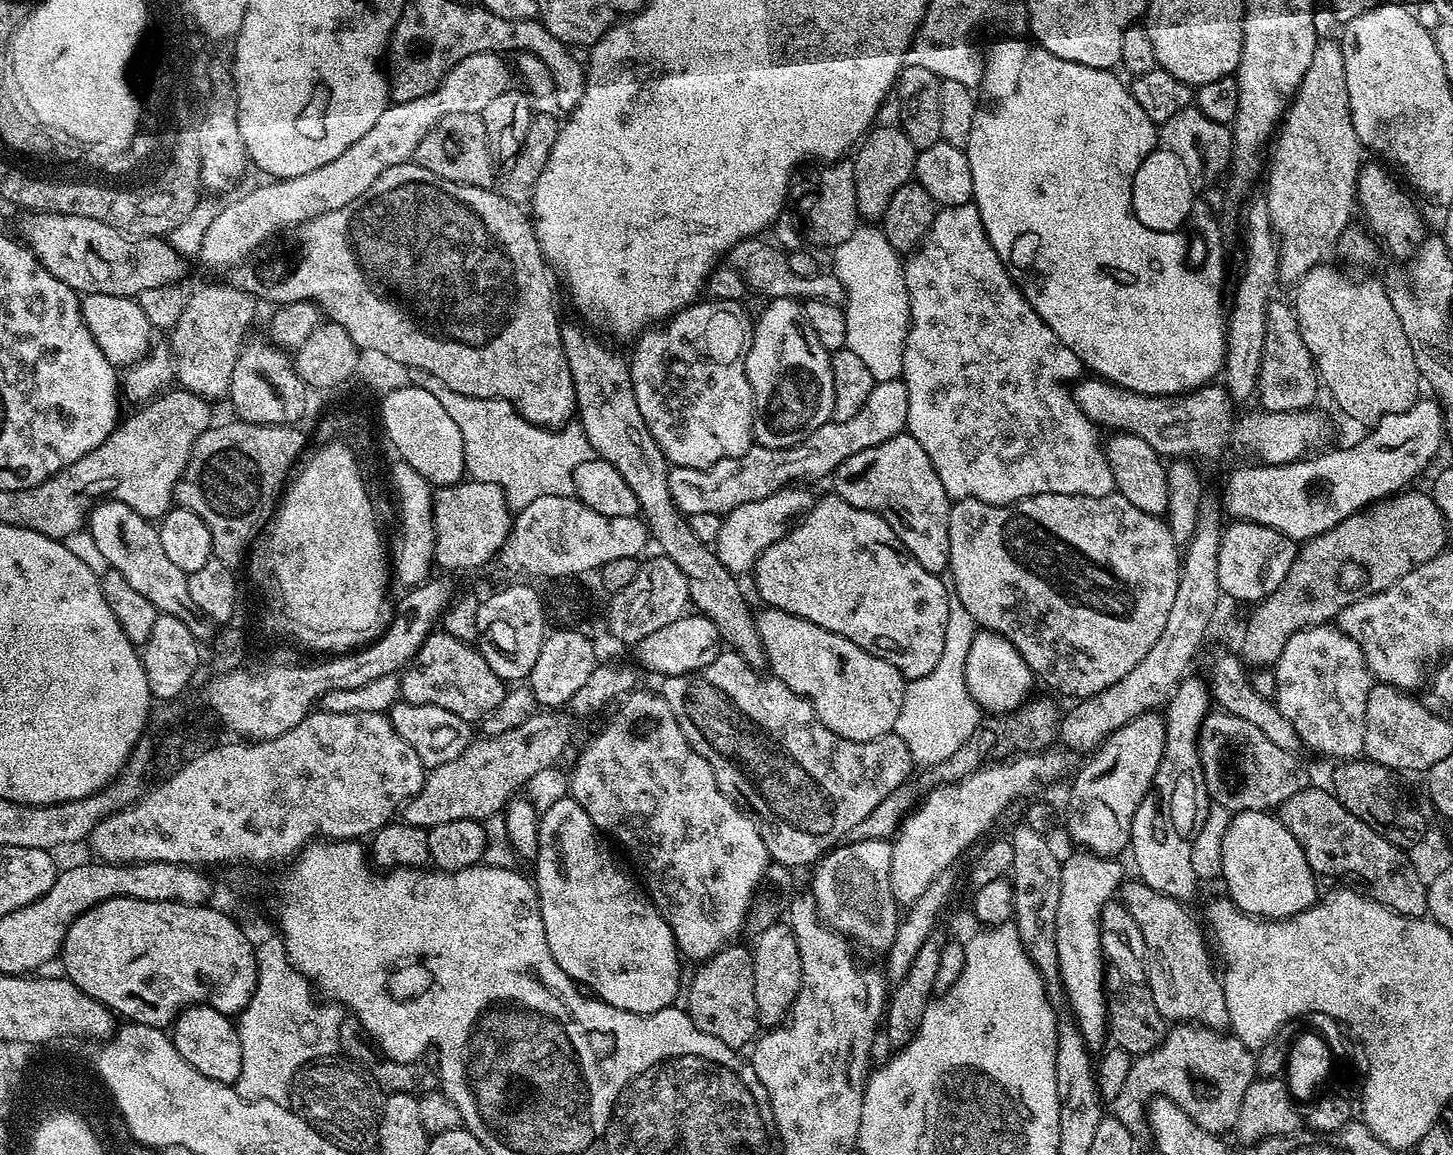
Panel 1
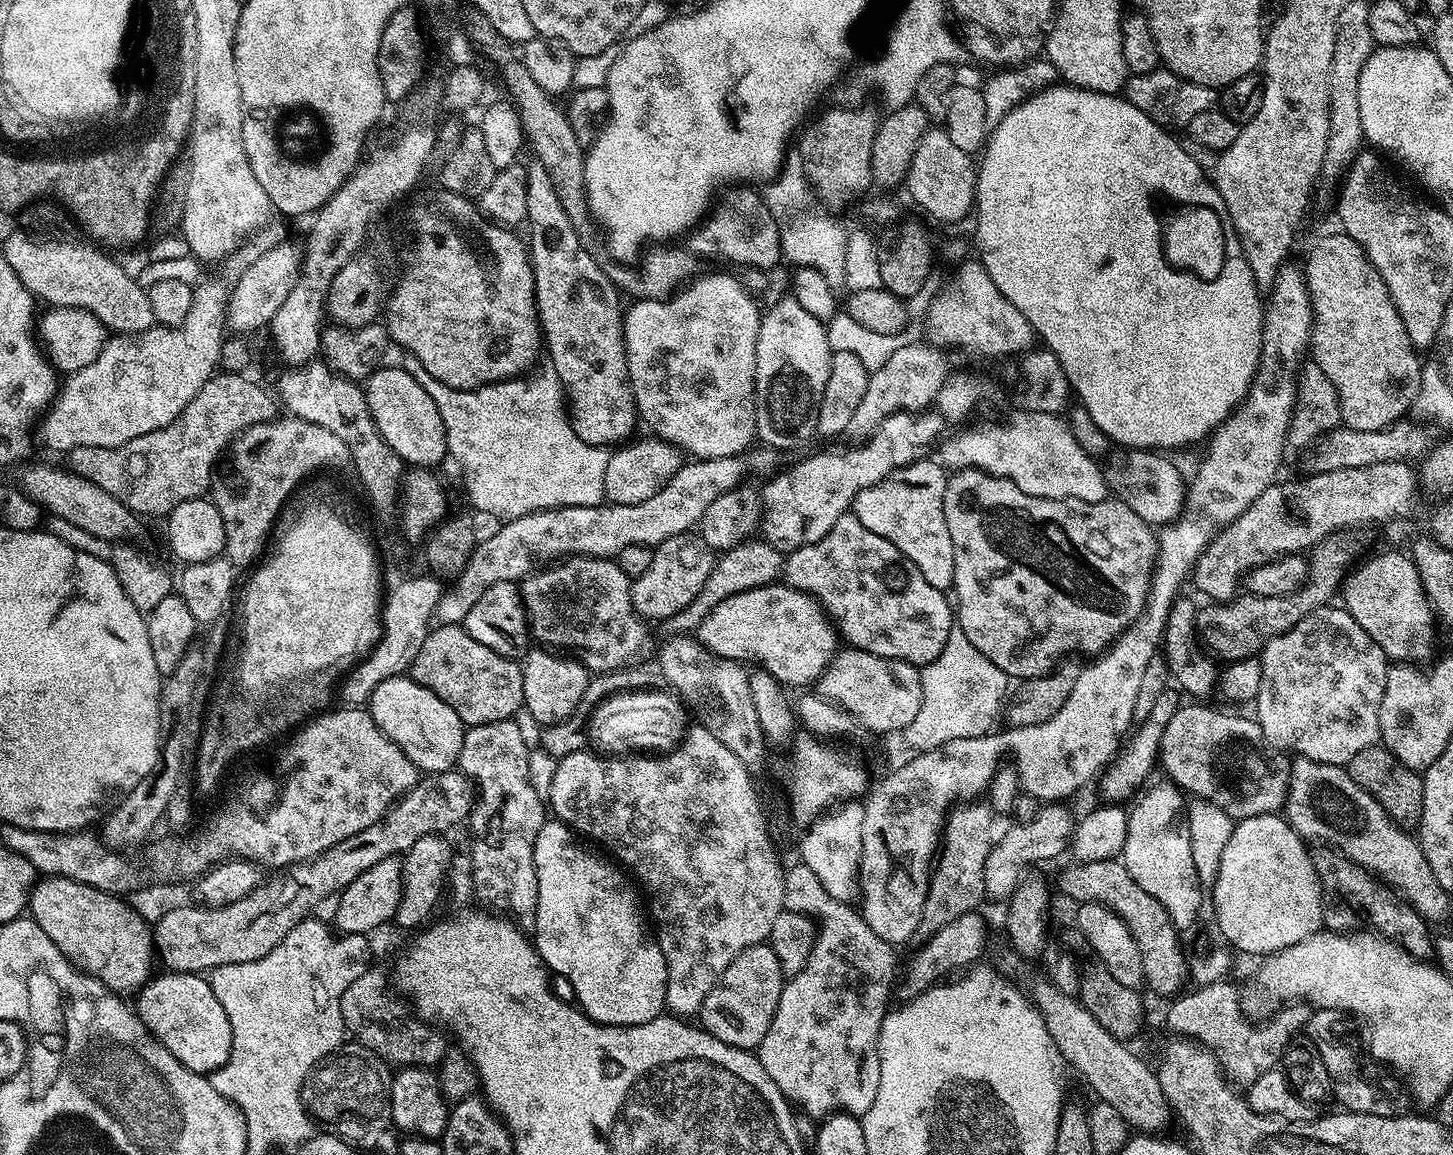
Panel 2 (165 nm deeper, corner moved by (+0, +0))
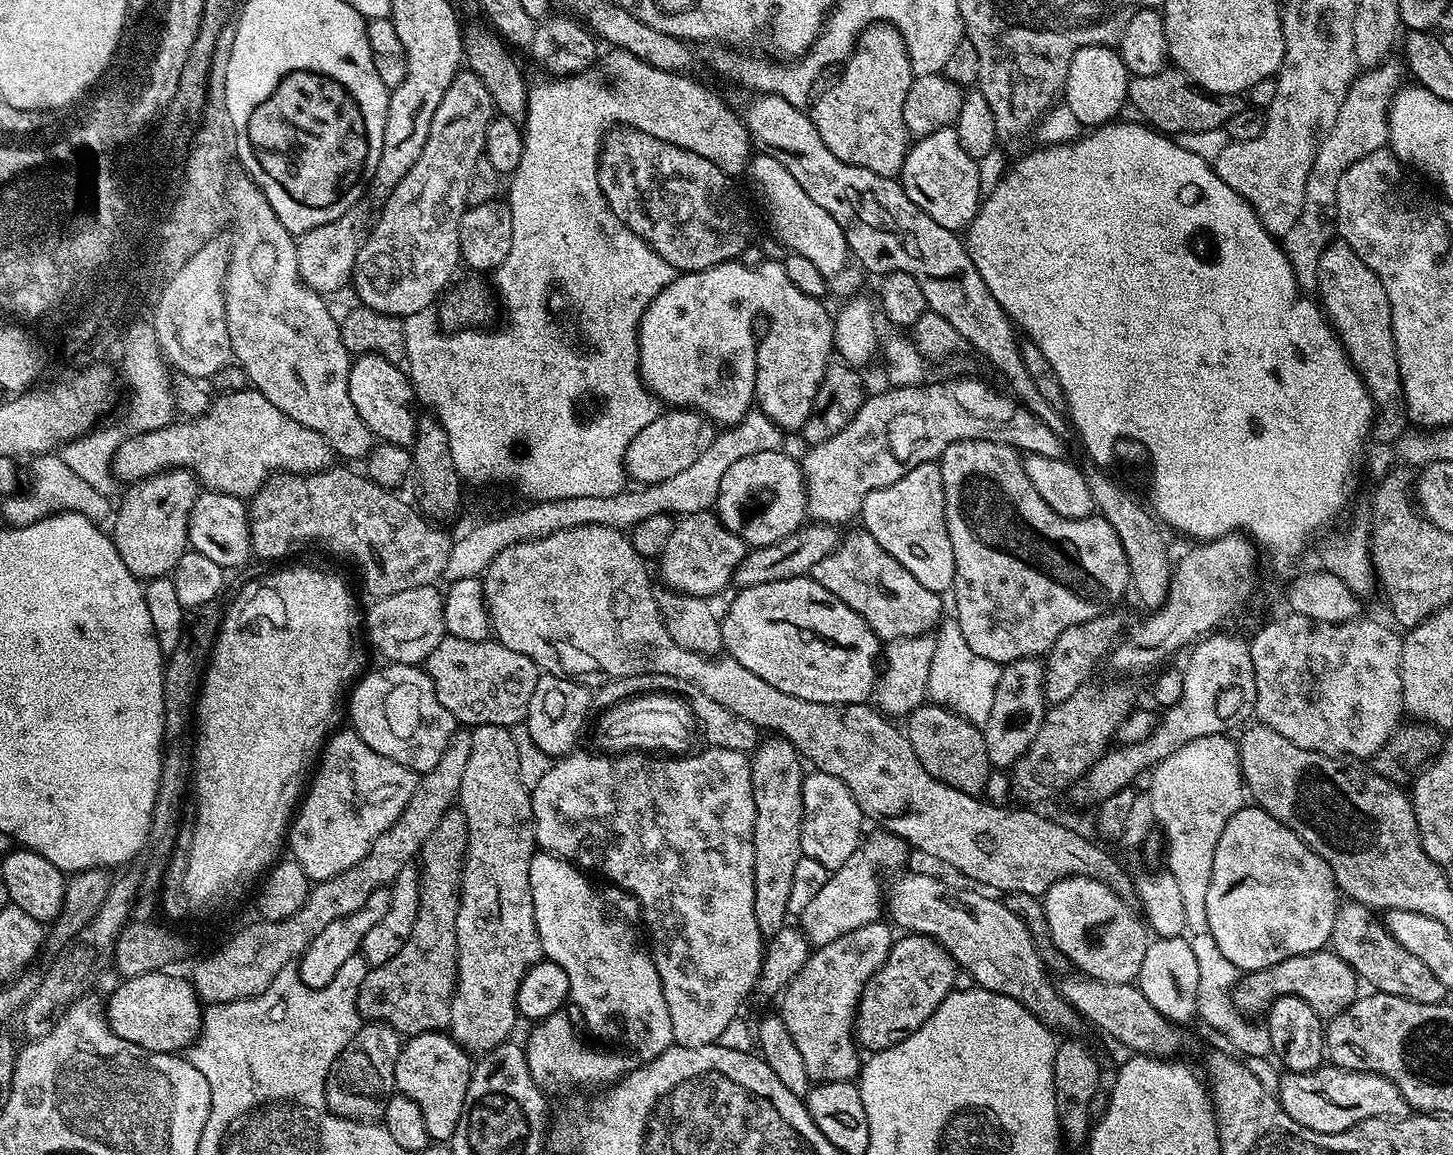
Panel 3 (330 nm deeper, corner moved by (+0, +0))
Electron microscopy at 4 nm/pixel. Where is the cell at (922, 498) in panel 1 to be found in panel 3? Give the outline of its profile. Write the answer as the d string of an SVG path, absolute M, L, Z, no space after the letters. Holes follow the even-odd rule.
M939 463L914 466L910 474L902 474L898 482L882 486L866 494L859 519L864 520L863 531L869 532L926 590L947 593L954 582L954 546L950 546L950 534L944 513L944 487Z

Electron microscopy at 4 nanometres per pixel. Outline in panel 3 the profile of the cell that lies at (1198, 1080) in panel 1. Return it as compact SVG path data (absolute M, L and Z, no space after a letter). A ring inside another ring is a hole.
M1321 950L1302 954L1294 958L1286 958L1261 972L1249 972L1241 975L1239 982L1232 989L1232 1000L1241 1013L1267 1013L1268 1007L1280 996L1297 996L1302 998L1322 1018L1338 1015L1344 1008L1350 1006L1358 995L1358 977L1352 967L1342 958L1338 958L1331 950Z

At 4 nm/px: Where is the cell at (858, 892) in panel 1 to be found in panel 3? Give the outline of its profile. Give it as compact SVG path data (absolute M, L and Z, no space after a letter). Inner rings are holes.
M812 770L805 775L802 782L802 806L804 807L804 817L802 818L803 855L814 858L814 862L822 862L822 866L826 866L829 870L841 868L846 862L846 858L850 858L850 854L854 854L854 850L862 843L860 831L863 830L864 824L866 825L866 817L861 812L858 802L854 802L850 790L841 780L825 772Z

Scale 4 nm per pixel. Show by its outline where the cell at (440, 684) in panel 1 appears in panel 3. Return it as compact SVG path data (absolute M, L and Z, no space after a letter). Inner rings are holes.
M445 634L442 642L434 646L426 661L426 671L434 686L434 694L438 694L438 702L450 710L452 717L464 726L493 724L511 729L513 724L527 721L530 710L530 697L534 694L534 686L538 686L541 669L526 654L518 654L518 650L506 650L495 638L470 642L466 638L454 638Z

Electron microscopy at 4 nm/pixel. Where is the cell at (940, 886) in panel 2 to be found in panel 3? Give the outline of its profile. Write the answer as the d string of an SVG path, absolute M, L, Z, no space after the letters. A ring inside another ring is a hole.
M931 702L919 704L906 717L906 724L906 735L910 746L914 746L914 754L918 754L918 762L926 766L933 778L970 796L980 796L983 793L988 775L994 769L987 760L983 731L977 725L949 708Z

